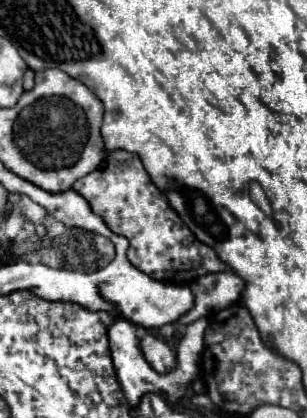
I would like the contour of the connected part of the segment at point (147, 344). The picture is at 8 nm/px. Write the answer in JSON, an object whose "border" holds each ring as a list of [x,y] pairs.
{"border":[[[146,335],[140,341],[142,353],[146,357],[146,361],[158,371],[158,373],[168,373],[176,367],[176,355],[174,351],[168,347],[168,343],[164,343],[162,339],[156,339],[154,335]]]}

